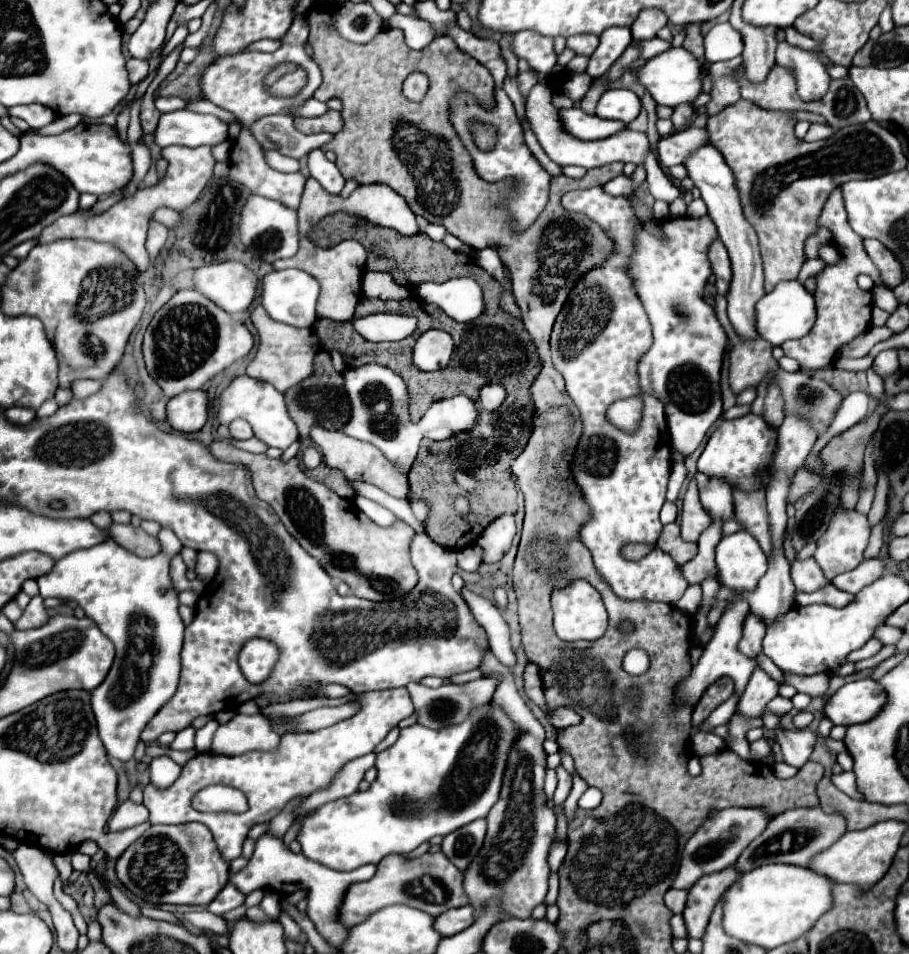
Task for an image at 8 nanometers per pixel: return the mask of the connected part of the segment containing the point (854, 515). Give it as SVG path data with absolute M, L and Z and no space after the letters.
M837 502L835 512L833 512L833 520L829 522L825 536L817 542L817 550L813 554L813 558L817 560L817 564L823 570L825 578L833 580L837 574L843 574L843 572L857 568L857 564L863 562L863 552L869 544L869 536L871 536L871 526L869 526L867 514L859 514L857 510L847 510L841 506L841 502Z

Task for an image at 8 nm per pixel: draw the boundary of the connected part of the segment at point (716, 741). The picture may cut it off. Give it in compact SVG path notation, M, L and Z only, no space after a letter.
M697 731L691 734L691 748L696 756L702 757L724 750L725 742L713 732Z

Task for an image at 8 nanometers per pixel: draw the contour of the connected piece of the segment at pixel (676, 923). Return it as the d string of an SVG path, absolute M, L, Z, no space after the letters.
M681 914L671 916L669 926L671 926L671 932L673 932L675 938L687 938L687 928L685 928L685 924L683 924L683 916L681 916Z

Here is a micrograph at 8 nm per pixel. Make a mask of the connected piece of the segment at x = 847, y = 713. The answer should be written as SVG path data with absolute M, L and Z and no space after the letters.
M865 678L839 688L837 694L827 700L825 716L833 724L851 726L877 716L885 702L887 694L883 686L873 678Z

